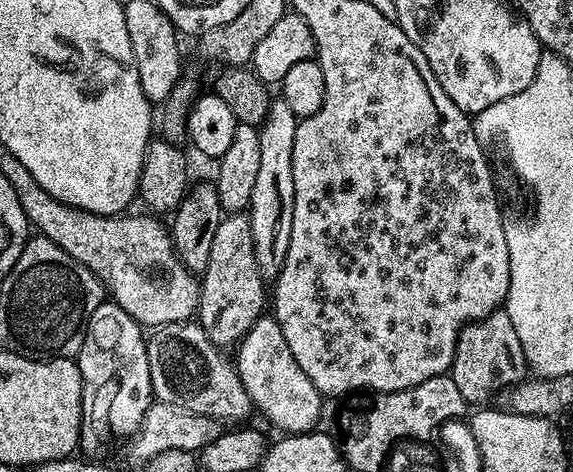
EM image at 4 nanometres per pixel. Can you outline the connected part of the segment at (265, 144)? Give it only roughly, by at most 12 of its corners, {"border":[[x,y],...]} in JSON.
{"border":[[280,96],[260,136],[248,207],[256,264],[277,279],[292,240],[292,144]]}

